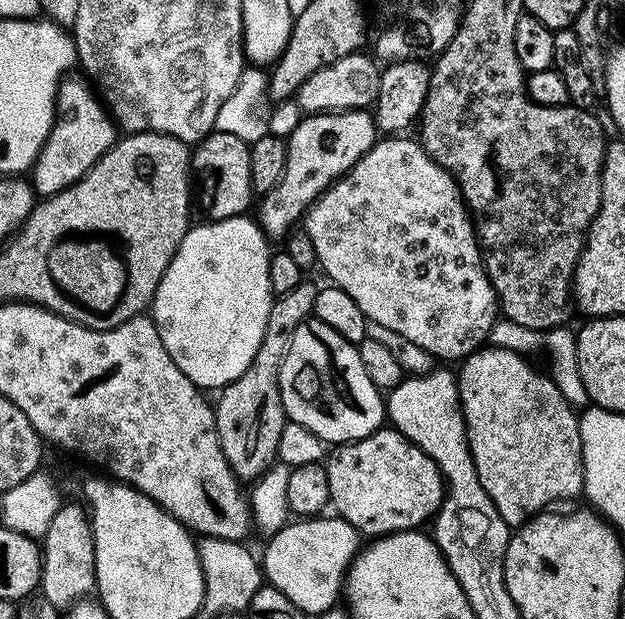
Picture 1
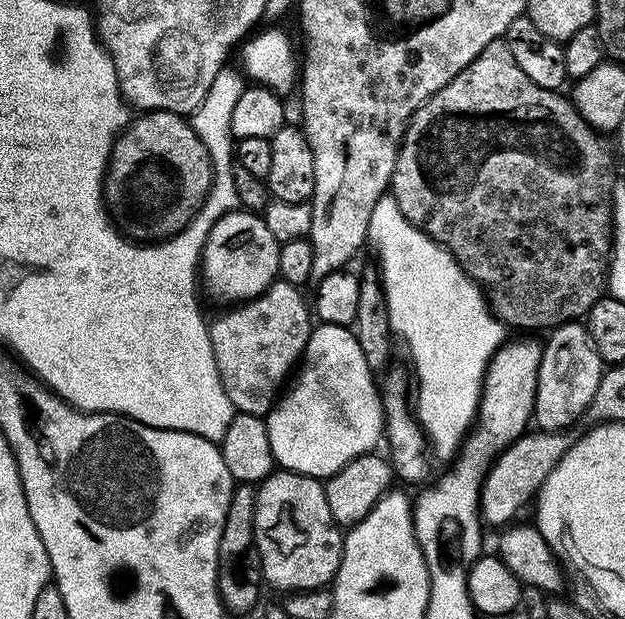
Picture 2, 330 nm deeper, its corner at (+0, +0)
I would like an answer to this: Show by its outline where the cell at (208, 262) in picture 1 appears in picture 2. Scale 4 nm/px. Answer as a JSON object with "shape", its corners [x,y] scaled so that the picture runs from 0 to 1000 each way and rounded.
{"shape":[[[389,339],[363,342],[336,372],[326,393],[323,459],[339,478],[365,488],[389,488],[416,478],[443,451],[445,404],[450,389],[432,378],[411,344]]]}

